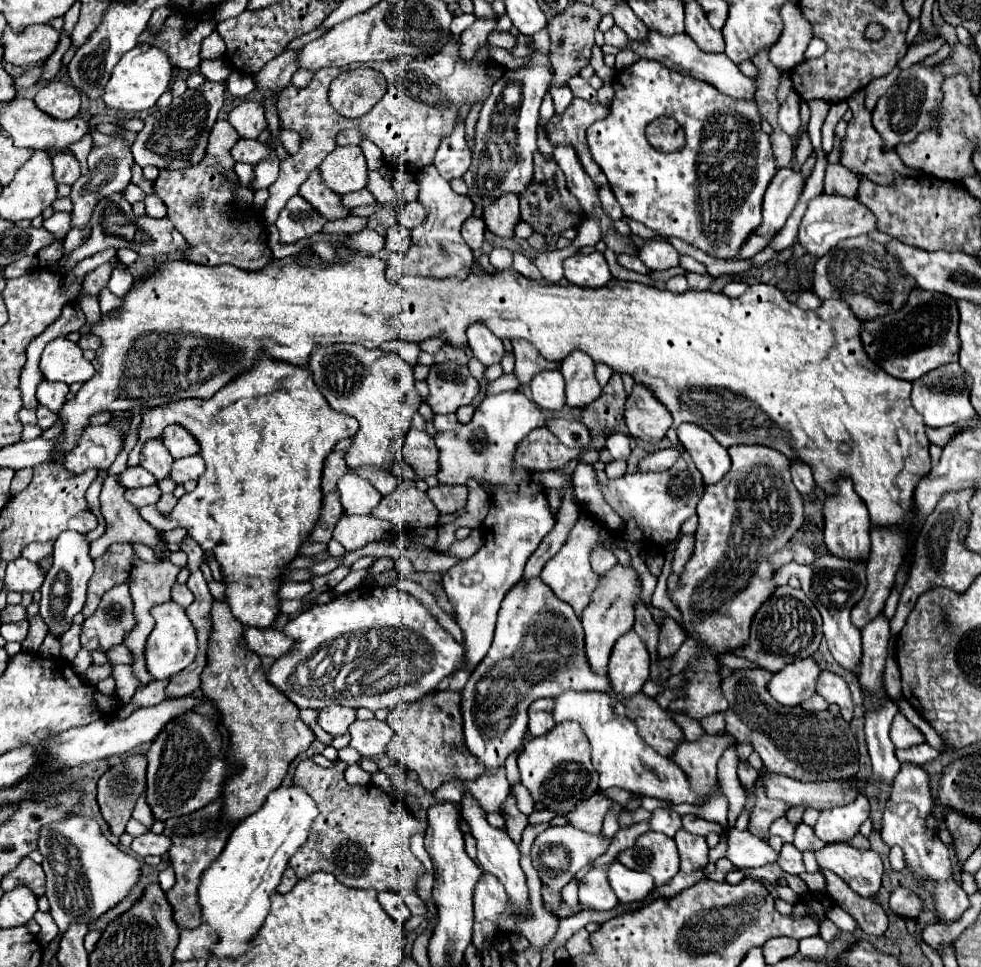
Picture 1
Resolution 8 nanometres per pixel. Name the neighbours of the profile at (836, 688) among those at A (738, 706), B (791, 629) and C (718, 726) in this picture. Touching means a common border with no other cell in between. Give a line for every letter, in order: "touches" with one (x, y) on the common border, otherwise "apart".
A: touches (844, 719)
B: apart
C: apart

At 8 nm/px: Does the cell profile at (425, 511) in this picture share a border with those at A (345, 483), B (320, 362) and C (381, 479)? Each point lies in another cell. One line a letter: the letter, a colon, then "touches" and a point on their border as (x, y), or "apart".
A: touches (375, 505)
B: touches (393, 463)
C: touches (396, 485)

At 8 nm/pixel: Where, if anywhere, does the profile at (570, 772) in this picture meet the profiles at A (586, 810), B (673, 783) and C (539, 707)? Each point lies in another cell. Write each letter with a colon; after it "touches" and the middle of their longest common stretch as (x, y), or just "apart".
A: touches (581, 801)
B: touches (589, 747)
C: touches (543, 734)

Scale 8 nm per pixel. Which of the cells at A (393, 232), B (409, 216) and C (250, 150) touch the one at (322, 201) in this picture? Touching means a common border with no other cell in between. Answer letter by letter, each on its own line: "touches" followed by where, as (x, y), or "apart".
A: apart
B: apart
C: apart

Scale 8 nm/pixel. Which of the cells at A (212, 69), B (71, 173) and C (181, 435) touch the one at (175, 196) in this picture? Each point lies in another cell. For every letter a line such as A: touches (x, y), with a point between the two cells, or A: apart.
A: apart
B: apart
C: apart

